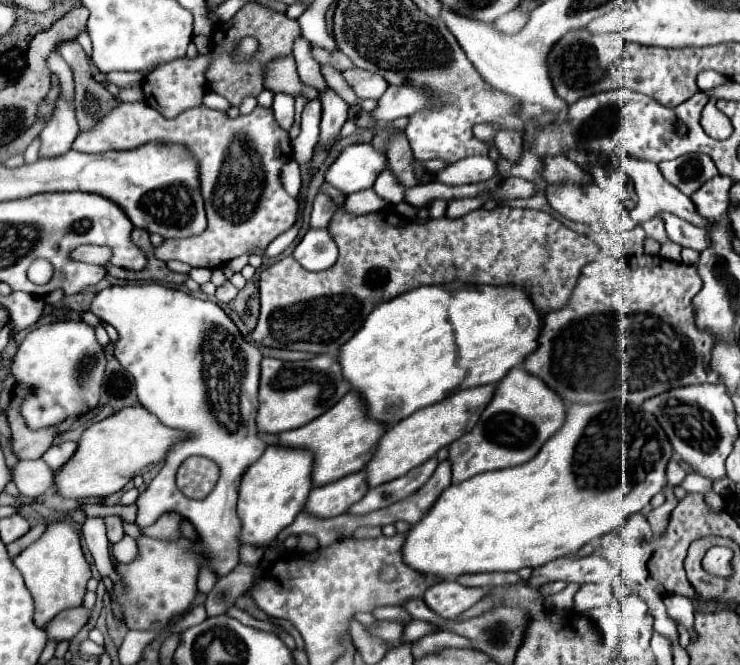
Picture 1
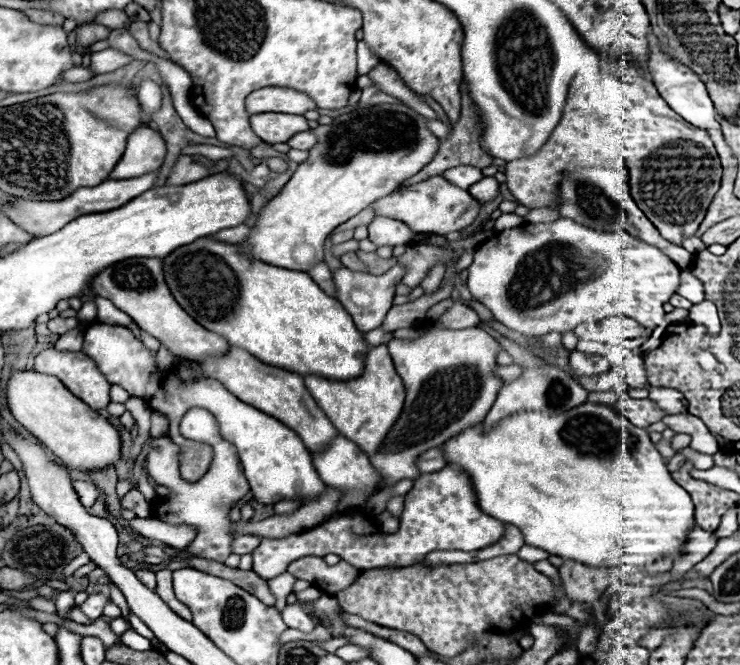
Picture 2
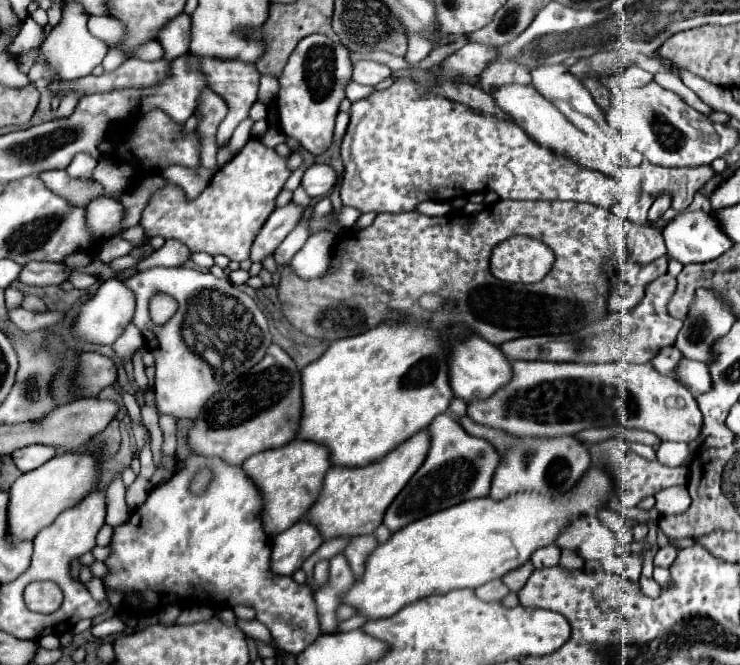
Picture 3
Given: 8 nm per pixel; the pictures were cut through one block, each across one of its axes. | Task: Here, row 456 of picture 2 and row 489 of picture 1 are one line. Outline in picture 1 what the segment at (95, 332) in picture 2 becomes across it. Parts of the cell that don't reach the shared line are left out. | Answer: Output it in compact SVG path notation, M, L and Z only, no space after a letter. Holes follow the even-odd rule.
M270 444L260 460L252 464L242 476L238 516L242 520L240 540L242 544L268 546L278 532L294 522L294 518L304 510L306 498L312 490L312 464L314 456L308 448L288 448L280 444ZM192 456L184 460L176 476L180 492L188 498L204 498L206 494L212 492L216 480L218 480L218 466L204 456Z

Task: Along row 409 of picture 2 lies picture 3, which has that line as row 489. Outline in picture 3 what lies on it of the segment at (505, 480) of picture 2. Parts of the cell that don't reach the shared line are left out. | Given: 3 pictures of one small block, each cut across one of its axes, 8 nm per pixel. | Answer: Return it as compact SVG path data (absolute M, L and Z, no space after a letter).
M592 466L588 476L562 502L520 492L500 502L492 498L466 500L414 520L394 532L390 540L378 544L366 560L362 578L342 596L342 604L354 608L366 620L382 620L420 598L448 594L456 588L478 588L524 564L534 550L552 544L568 518L596 514L612 492L612 478Z

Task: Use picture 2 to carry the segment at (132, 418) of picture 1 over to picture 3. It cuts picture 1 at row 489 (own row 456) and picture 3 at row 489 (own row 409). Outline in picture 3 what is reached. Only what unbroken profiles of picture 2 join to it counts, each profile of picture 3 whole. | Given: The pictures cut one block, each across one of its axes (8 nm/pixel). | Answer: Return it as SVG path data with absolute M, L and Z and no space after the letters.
M64 452L62 456L54 456L46 464L36 470L22 474L10 488L8 502L8 540L12 544L34 540L36 534L50 526L56 516L72 506L76 506L96 484L100 474L100 466L96 460L84 452Z

